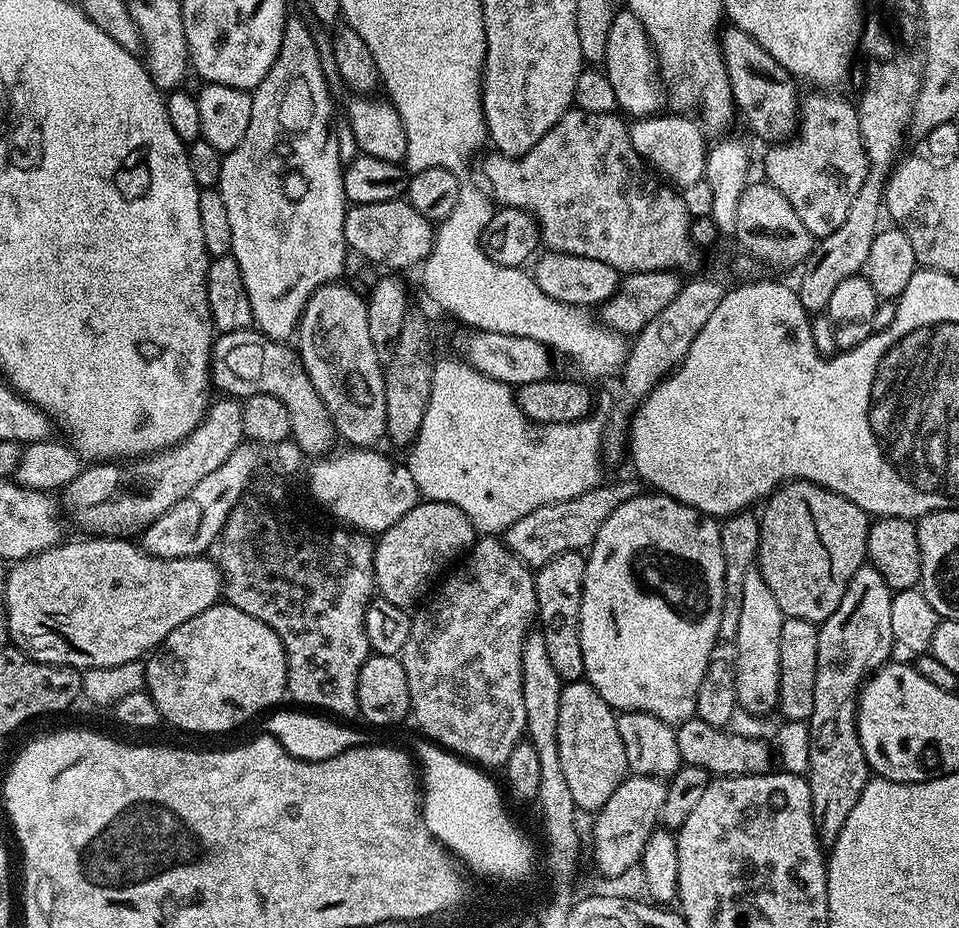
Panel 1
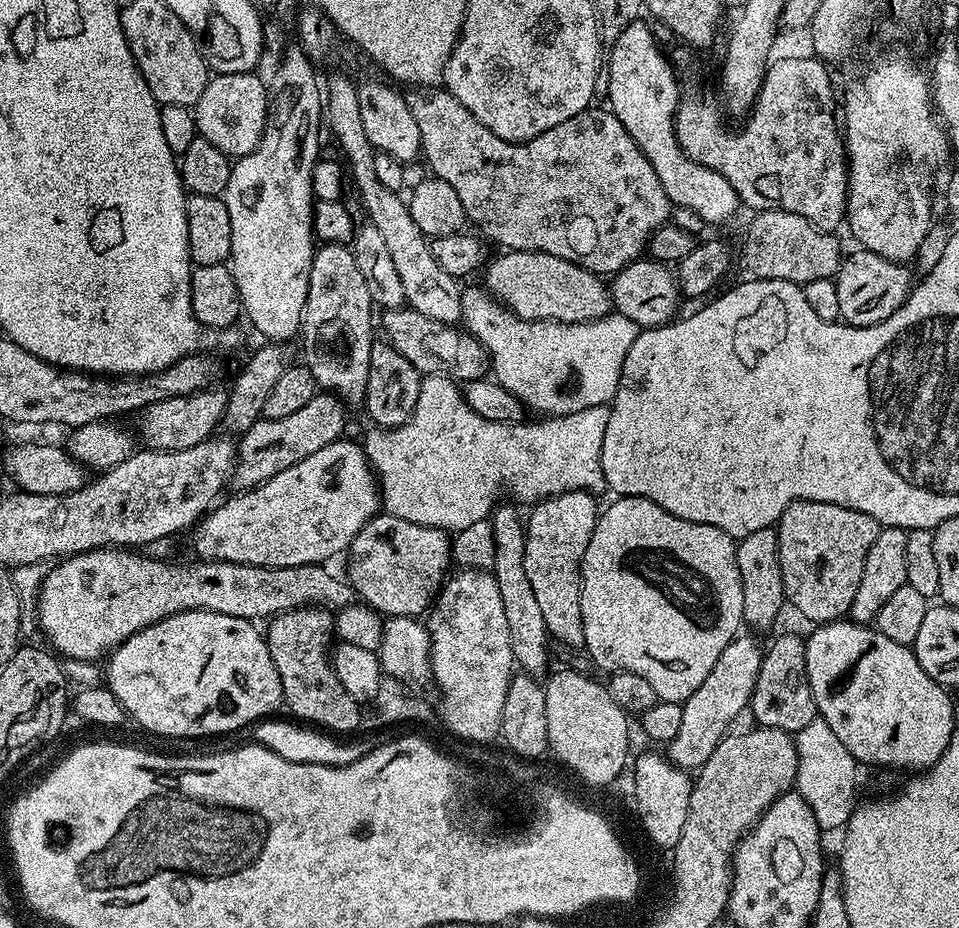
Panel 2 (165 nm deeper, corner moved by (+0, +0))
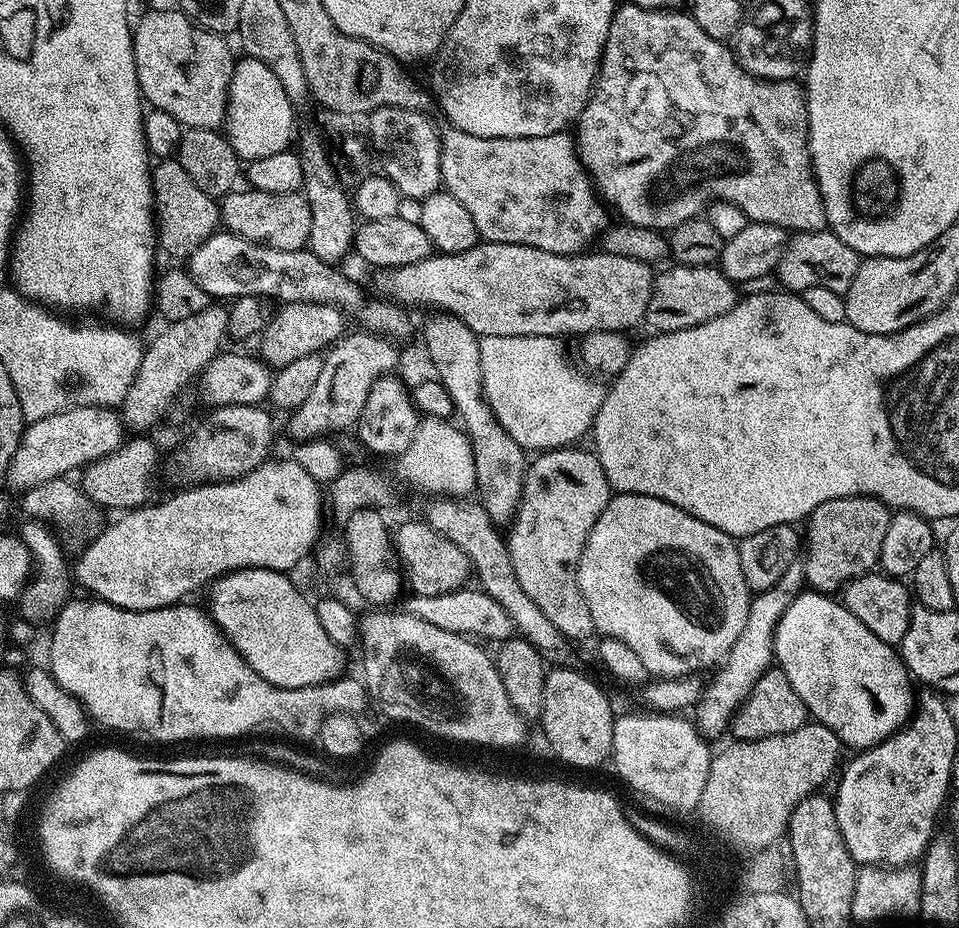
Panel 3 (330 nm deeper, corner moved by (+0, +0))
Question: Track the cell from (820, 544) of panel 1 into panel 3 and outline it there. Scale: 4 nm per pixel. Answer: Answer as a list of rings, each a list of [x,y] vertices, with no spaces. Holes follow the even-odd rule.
[[[847,496],[822,502],[822,506],[815,508],[806,518],[808,536],[806,532],[802,563],[807,587],[836,594],[849,580],[873,571],[879,565],[882,541],[886,539],[886,526],[890,526],[891,517],[888,505],[874,496]]]

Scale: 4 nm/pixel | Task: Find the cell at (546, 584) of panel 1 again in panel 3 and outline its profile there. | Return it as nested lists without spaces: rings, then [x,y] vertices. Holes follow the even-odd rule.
[[[584,446],[544,450],[537,455],[540,456],[537,460],[533,459],[529,463],[528,472],[524,475],[520,505],[506,532],[510,562],[514,562],[514,574],[518,574],[522,590],[570,642],[588,640],[596,632],[594,618],[590,618],[590,606],[586,598],[582,598],[582,590],[578,586],[576,566],[582,558],[586,538],[590,530],[594,530],[594,522],[598,522],[602,510],[606,510],[614,495],[614,489],[608,485],[606,470],[602,470],[602,462],[595,451],[588,449],[587,452],[580,447]]]

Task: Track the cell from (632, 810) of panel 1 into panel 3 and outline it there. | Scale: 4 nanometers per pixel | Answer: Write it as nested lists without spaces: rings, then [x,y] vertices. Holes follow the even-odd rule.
[[[797,562],[790,565],[786,574],[782,574],[782,578],[778,578],[778,582],[770,586],[770,590],[755,593],[749,599],[746,622],[742,626],[742,634],[738,634],[738,642],[730,646],[728,655],[715,669],[716,677],[705,683],[700,701],[696,703],[694,723],[699,728],[701,736],[713,738],[712,736],[720,736],[723,732],[725,735],[729,731],[732,715],[748,697],[754,682],[758,682],[758,678],[766,669],[773,667],[778,622],[782,614],[786,614],[786,606],[790,606],[790,602],[794,602],[794,598],[798,598],[805,588],[804,566],[803,563]]]

